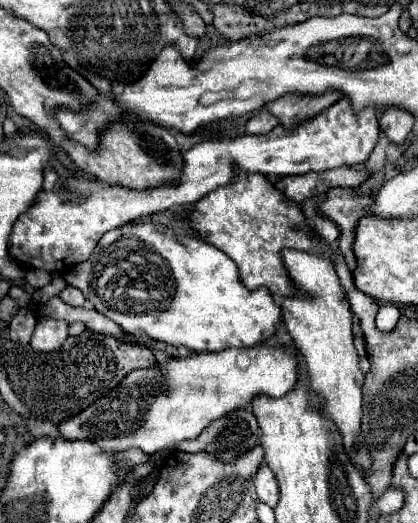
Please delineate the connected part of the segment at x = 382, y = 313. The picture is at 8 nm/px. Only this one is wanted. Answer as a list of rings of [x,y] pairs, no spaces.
[[[380,306],[376,314],[376,328],[382,332],[390,332],[400,318],[400,310],[396,306]]]

